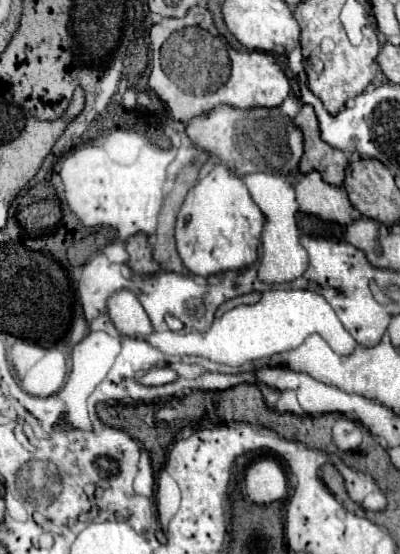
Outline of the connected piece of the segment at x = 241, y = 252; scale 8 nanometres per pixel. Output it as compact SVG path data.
M217 164L187 194L175 226L177 252L189 272L195 276L213 276L227 270L241 270L257 262L259 238L265 216L251 200L241 178L233 176L227 166Z

